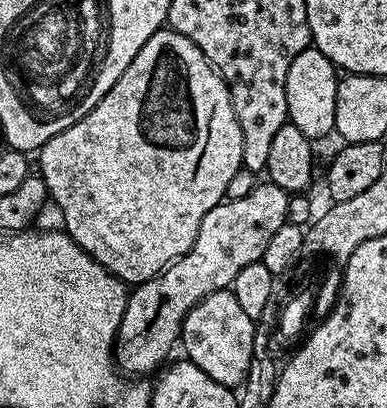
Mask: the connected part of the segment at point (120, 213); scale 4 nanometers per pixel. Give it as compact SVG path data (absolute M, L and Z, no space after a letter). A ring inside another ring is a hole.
M162 27L157 30L143 47L139 47L139 55L131 59L127 71L119 75L115 87L95 103L93 110L83 119L79 119L71 127L59 131L39 150L41 156L41 169L39 176L45 180L45 186L49 192L52 204L57 204L57 209L61 212L61 221L64 232L69 234L69 238L87 255L91 255L107 271L111 271L120 281L126 283L140 283L151 279L157 273L162 273L172 261L178 261L186 251L195 243L195 235L199 235L199 223L203 223L203 215L211 211L220 201L226 200L225 192L227 183L231 183L231 178L235 176L235 171L242 169L243 159L243 131L239 127L239 119L235 119L235 111L231 103L229 89L225 85L225 80L217 74L212 63L183 35L179 35L174 29Z

